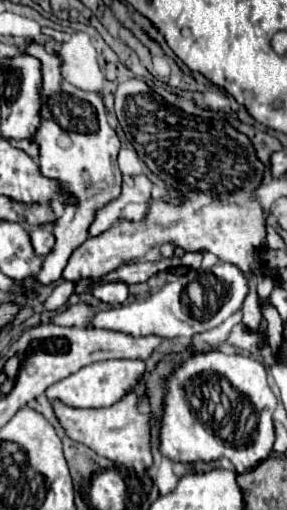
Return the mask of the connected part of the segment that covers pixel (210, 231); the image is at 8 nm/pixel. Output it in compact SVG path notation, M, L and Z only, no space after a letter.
M137 77L119 83L115 113L139 157L143 157L145 165L157 173L167 187L181 191L181 201L175 205L151 199L141 221L119 219L101 235L85 239L69 257L63 279L79 281L85 277L103 277L129 261L143 259L151 247L161 243L173 243L185 251L211 251L221 261L235 263L247 275L249 295L243 303L243 323L249 329L263 329L265 319L259 309L255 293L257 281L251 273L251 263L267 235L265 211L255 197L255 191L263 181L265 165L259 161L251 139L233 129L217 111L203 111L199 115L185 113L167 103Z

